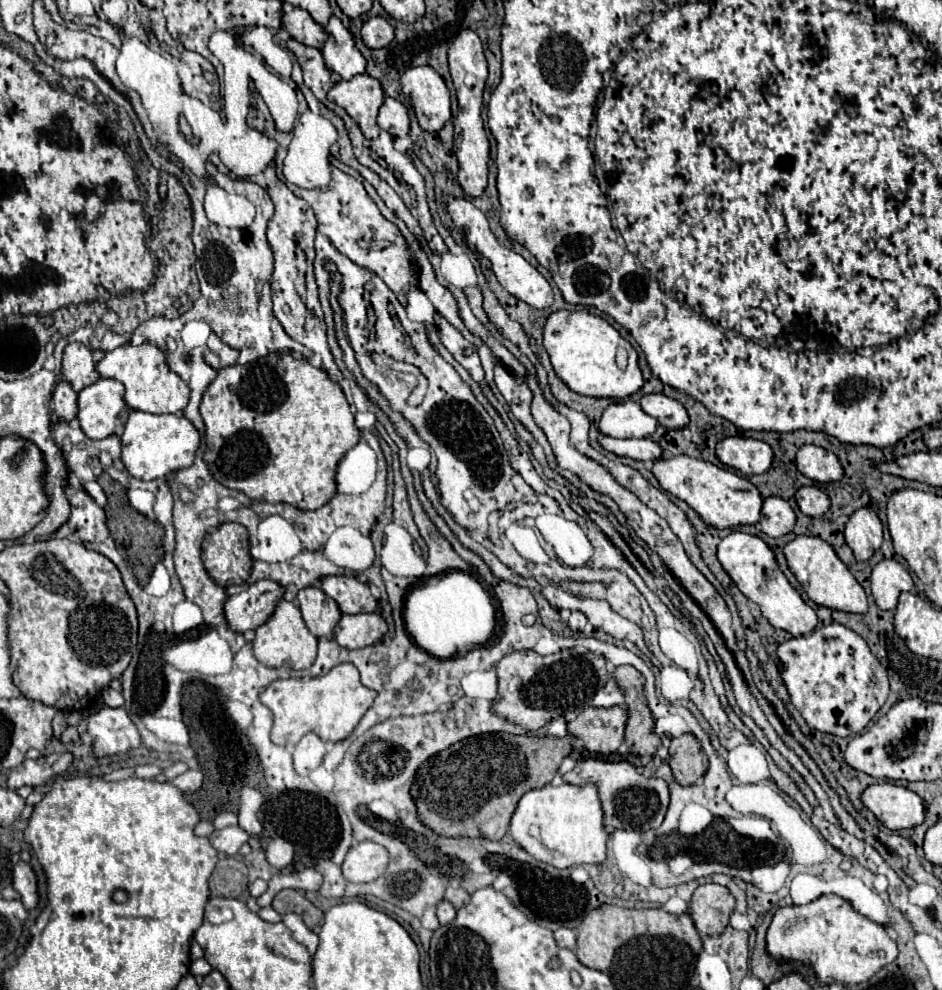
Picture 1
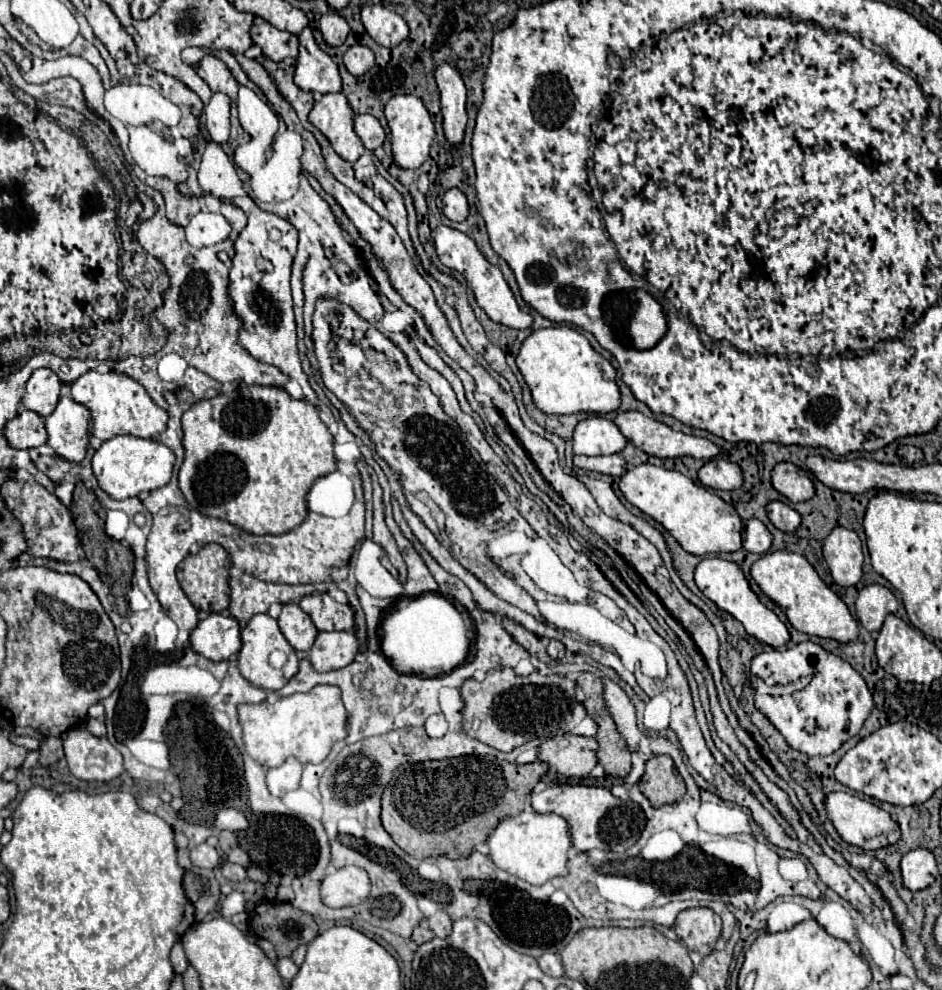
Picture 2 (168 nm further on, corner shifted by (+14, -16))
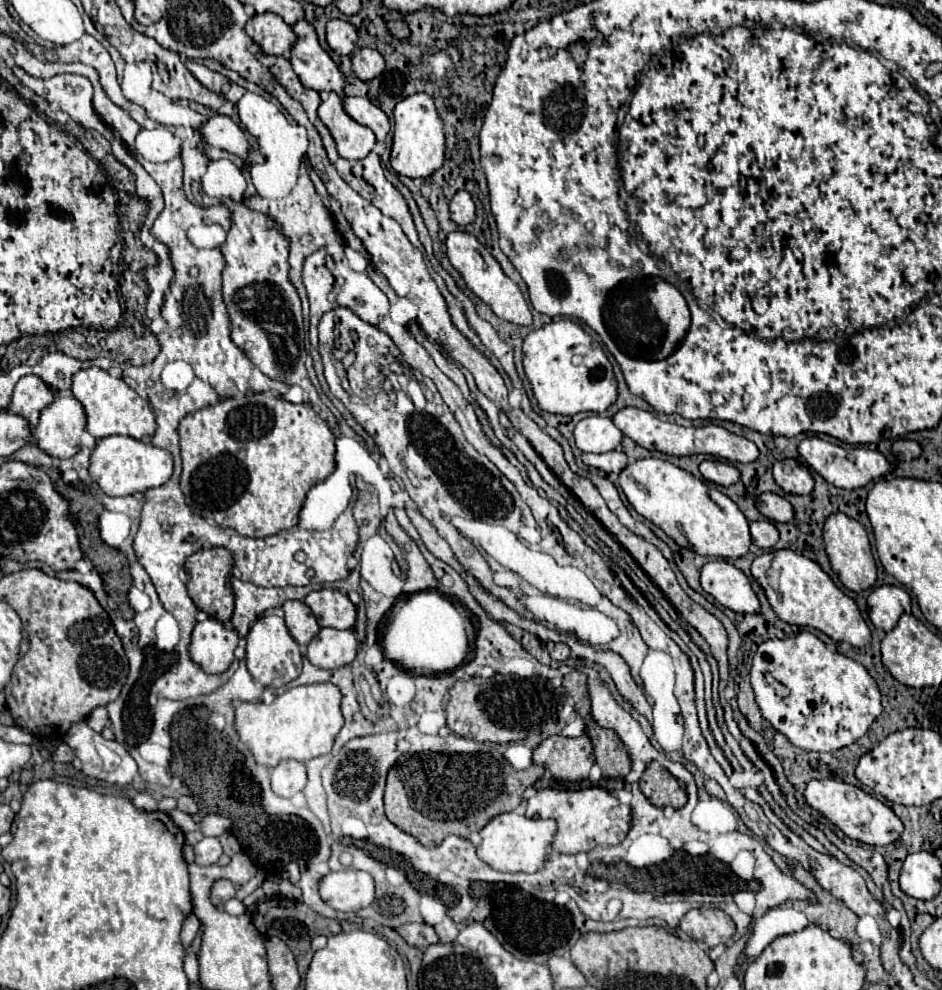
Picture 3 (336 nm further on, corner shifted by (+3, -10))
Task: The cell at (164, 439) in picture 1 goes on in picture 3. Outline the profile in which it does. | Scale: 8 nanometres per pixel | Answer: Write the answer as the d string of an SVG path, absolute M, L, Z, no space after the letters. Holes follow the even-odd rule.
M125 436L101 438L89 460L89 476L107 496L129 496L159 488L169 480L169 474L173 474L173 458L167 450Z

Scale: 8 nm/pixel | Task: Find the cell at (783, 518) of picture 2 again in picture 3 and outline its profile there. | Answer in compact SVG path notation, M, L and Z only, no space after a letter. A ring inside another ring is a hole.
M763 492L761 496L757 496L755 506L771 522L789 522L793 518L791 504L785 498L771 492Z

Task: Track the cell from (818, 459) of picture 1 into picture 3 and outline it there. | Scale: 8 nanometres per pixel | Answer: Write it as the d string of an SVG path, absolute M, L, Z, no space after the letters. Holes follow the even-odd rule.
M781 460L773 466L773 478L787 494L809 494L813 490L813 478L809 468L799 460Z

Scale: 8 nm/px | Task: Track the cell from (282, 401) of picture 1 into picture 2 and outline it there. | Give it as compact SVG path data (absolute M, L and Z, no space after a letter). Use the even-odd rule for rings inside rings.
M242 384L238 386L232 394L218 394L210 400L198 400L194 402L182 416L182 430L184 430L184 464L178 472L178 482L180 482L180 490L184 492L190 508L196 508L198 512L206 514L206 516L214 516L214 518L222 518L228 520L236 526L240 526L242 530L250 532L250 534L282 534L282 532L290 532L290 528L296 528L298 524L302 524L302 520L308 516L308 508L306 508L306 494L310 490L310 486L314 484L314 480L318 476L326 476L330 472L336 470L336 456L334 456L334 436L330 434L328 426L320 420L318 410L304 400L294 400L284 388L280 386L258 386L258 384Z

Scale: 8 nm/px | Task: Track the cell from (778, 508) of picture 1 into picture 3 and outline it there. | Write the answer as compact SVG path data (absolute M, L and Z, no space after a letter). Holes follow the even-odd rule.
M759 520L759 522L751 522L749 524L751 528L751 542L763 550L767 548L773 548L775 542L779 540L779 532L775 528L773 522L769 520Z

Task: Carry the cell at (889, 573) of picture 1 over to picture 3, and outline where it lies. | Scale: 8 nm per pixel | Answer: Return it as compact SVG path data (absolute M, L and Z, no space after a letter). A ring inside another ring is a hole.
M879 586L867 598L867 614L875 628L889 632L901 614L911 612L911 596L899 586Z

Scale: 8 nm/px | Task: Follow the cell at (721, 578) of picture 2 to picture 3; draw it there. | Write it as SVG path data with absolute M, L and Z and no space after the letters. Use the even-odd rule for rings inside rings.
M711 560L701 568L701 588L733 612L759 612L759 600L747 576L725 560Z

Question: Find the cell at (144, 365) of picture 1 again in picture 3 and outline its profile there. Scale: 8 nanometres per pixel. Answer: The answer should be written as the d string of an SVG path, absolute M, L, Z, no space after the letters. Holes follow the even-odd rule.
M101 368L79 370L71 378L71 392L81 402L83 410L85 410L85 418L87 418L87 432L95 440L101 440L111 434L129 436L135 440L153 436L155 414L153 414L149 402L145 398L141 398L133 388L129 388L121 378L113 378Z

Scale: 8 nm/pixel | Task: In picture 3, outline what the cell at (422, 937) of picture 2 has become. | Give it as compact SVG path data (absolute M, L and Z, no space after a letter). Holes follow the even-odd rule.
M401 924L397 928L393 928L397 934L401 934L401 938L409 944L409 946L415 946L415 948L421 948L425 950L427 946L435 944L437 942L437 934L433 930L433 926L429 924Z

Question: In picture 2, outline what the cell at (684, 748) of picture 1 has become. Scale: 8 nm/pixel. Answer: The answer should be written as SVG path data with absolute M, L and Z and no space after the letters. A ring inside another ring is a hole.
M652 756L646 762L646 772L640 780L642 794L650 800L650 804L664 806L678 802L686 794L686 784L678 774L670 756Z

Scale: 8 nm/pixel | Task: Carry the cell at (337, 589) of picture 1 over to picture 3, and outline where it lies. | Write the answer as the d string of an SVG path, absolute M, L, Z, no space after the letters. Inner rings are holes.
M333 588L313 590L303 600L311 612L315 614L319 626L329 626L337 630L351 630L355 624L355 606L347 598Z

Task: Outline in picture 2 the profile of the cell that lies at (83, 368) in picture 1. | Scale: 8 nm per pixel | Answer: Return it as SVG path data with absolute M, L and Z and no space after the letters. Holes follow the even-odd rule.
M50 368L34 370L32 378L26 384L26 408L42 416L50 416L60 400L62 382L58 374Z

